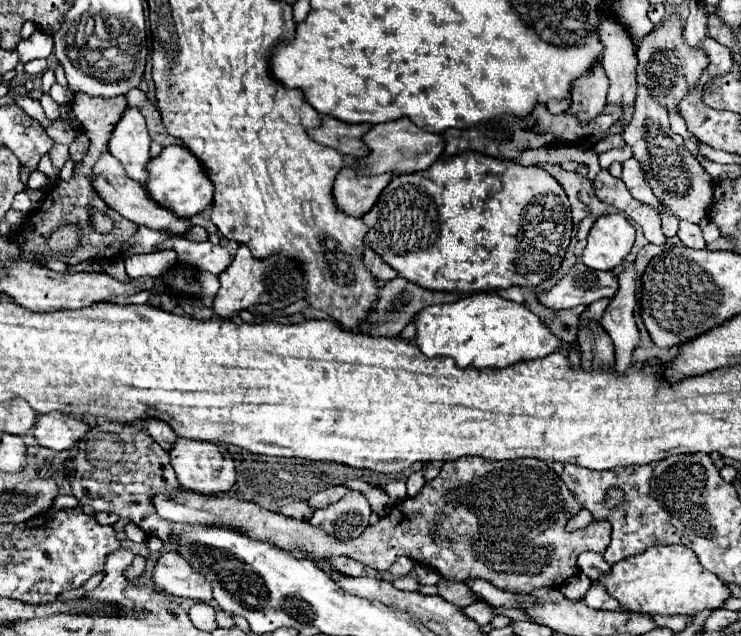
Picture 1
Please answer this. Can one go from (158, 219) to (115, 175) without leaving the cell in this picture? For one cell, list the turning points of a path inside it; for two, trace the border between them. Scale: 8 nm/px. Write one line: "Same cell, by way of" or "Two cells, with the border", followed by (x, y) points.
Same cell, by way of (126, 191)

